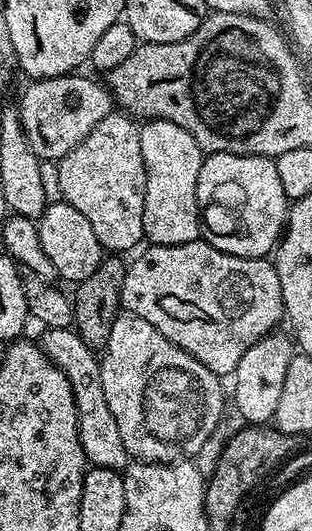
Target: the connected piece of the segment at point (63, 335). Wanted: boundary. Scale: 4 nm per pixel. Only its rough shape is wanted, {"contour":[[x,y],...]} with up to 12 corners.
{"contour":[[71,327],[42,332],[73,389],[91,467],[122,472],[129,456],[101,389],[100,360]]}

